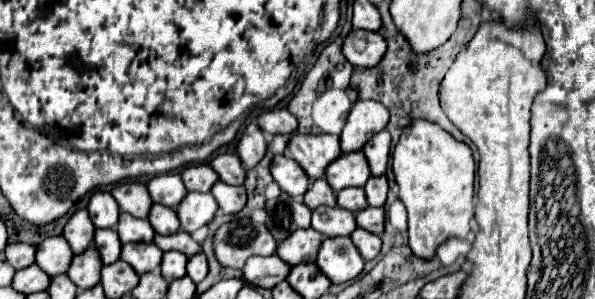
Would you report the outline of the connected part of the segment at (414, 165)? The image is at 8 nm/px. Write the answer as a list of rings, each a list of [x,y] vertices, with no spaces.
[[[413,120],[393,148],[391,166],[399,186],[399,200],[409,214],[409,248],[415,256],[431,258],[435,248],[449,236],[467,236],[473,220],[475,160],[465,142],[455,140],[439,124]]]

